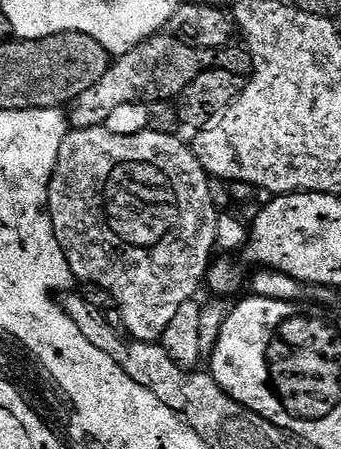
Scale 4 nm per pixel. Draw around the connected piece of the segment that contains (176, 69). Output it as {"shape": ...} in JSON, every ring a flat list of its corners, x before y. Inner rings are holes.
{"shape":[[168,34,152,36,149,40,135,45,129,53,116,57,110,63,107,74,99,78,97,85,79,94,77,99,68,105,68,127,70,129,96,128,104,125,107,114,111,114,115,106,123,106,127,102,154,104,166,99,167,94,171,94,167,92,180,93,190,74,204,72,211,68,227,70,242,78,248,77,253,70,253,59,249,51,229,51,228,47,192,48]]}

